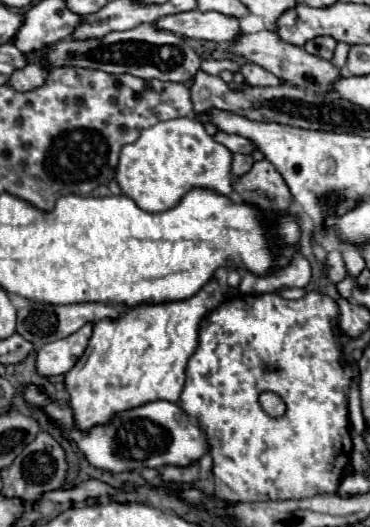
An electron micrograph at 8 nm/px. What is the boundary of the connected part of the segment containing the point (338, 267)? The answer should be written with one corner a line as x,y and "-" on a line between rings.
331,251
327,255
327,269
329,269
329,277
339,283
347,277
347,269
345,269
345,263
343,263
343,257
339,251

